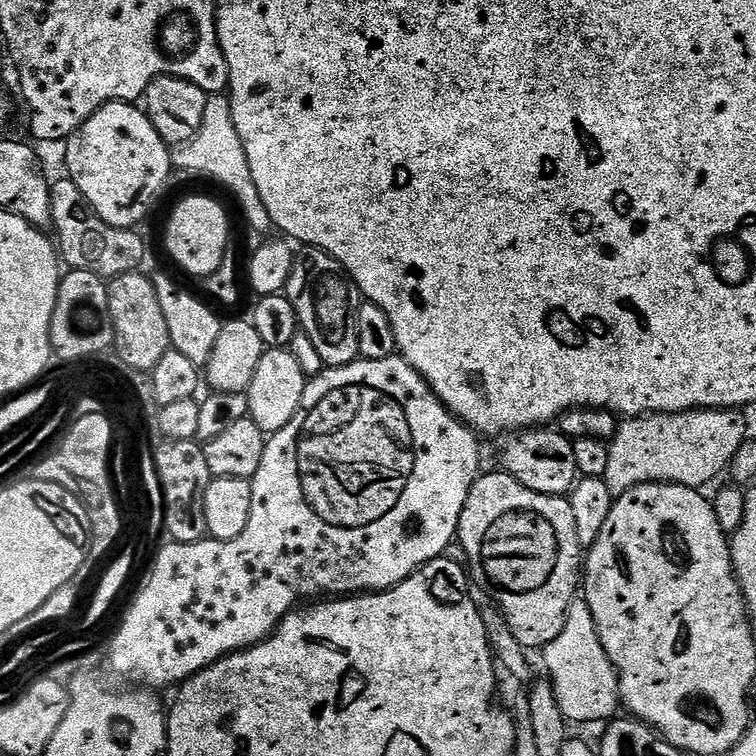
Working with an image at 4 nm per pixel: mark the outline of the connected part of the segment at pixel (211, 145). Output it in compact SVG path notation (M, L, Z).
M209 95L206 102L206 114L202 118L202 126L194 138L185 144L177 144L171 149L173 169L193 172L196 176L209 176L217 180L224 188L229 188L236 195L248 224L256 232L273 231L270 214L266 214L266 206L262 206L262 198L258 198L258 186L254 186L254 177L250 175L250 162L246 162L246 150L242 150L242 138L238 138L238 130L234 130L232 102L227 95Z

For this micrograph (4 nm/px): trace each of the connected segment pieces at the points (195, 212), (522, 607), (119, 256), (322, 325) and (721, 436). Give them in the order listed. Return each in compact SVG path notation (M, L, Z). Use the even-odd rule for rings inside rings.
M188 196L172 212L168 229L164 232L164 244L172 260L184 272L207 278L222 266L222 258L230 251L228 244L228 212L216 200L208 196Z
M503 470L487 472L485 471L477 476L474 486L466 498L466 506L462 506L458 548L460 544L461 550L464 551L465 557L463 556L463 559L470 569L471 583L483 595L488 596L495 602L510 626L510 634L514 634L514 638L518 638L518 642L525 650L533 650L532 648L542 650L550 642L554 642L554 638L558 638L558 634L562 634L566 614L570 610L572 601L577 599L578 585L582 580L582 549L578 542L578 530L574 530L574 510L568 499L563 496L538 494L534 490L519 484L513 476L508 475ZM516 508L538 510L540 514L544 514L552 522L554 530L560 536L560 558L558 558L558 562L562 562L562 568L558 568L560 572L552 572L550 582L546 586L542 586L542 590L534 590L534 592L528 592L524 596L522 594L498 596L492 590L486 590L486 586L482 586L480 566L478 566L478 560L476 560L478 548L480 548L480 540L482 540L484 532L494 522L494 518L498 518L506 510L516 510Z
M67 178L53 179L50 190L51 231L58 245L58 256L71 270L86 270L98 274L104 281L137 271L144 260L144 240L139 231L131 228L115 228L98 218L82 198L78 186Z
M301 247L292 257L290 278L284 292L294 308L299 331L305 332L314 342L322 362L330 368L343 368L359 357L356 312L362 297L348 271L333 256L320 248Z
M695 408L692 412L658 412L650 416L624 418L617 423L614 438L608 444L610 459L603 480L615 498L639 484L681 484L687 488L707 489L711 480L729 471L738 450L749 439L745 413L734 408Z

